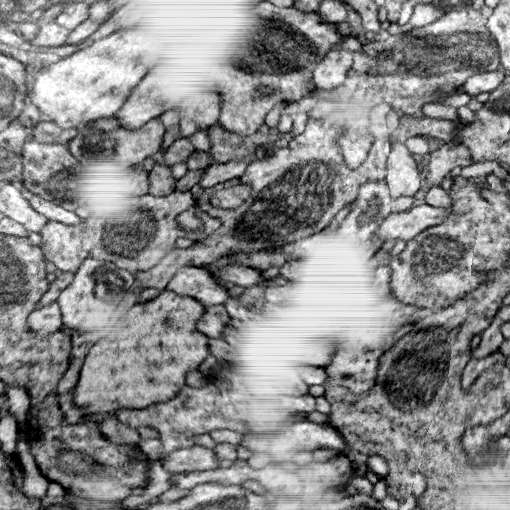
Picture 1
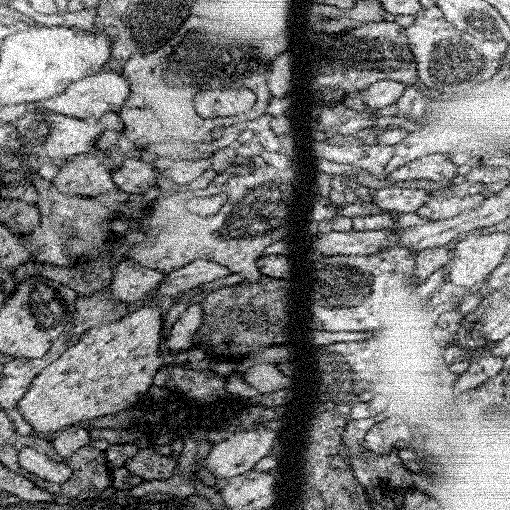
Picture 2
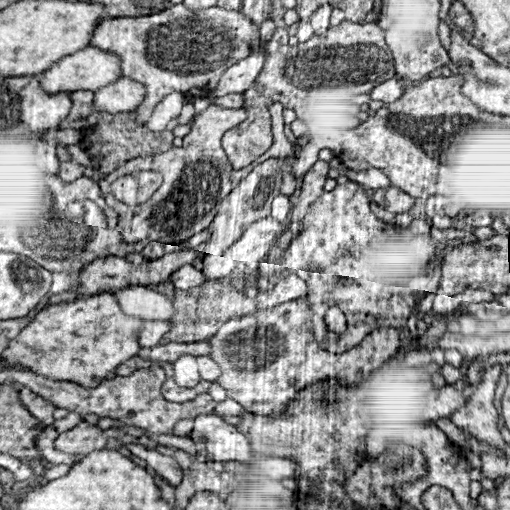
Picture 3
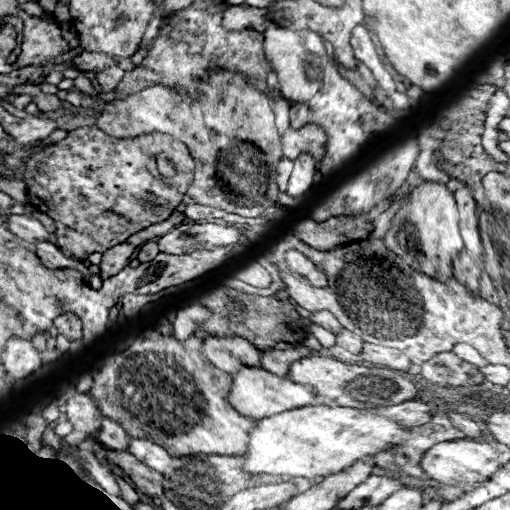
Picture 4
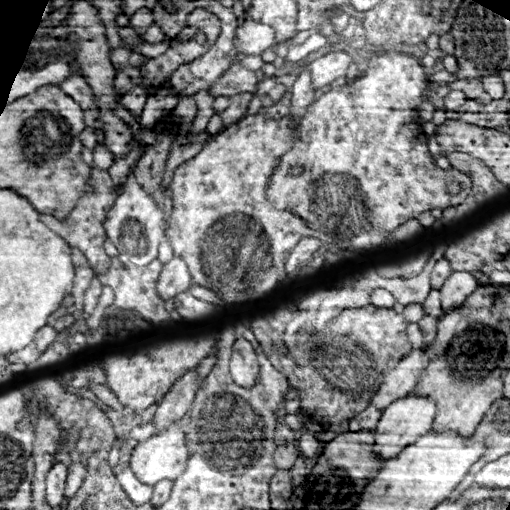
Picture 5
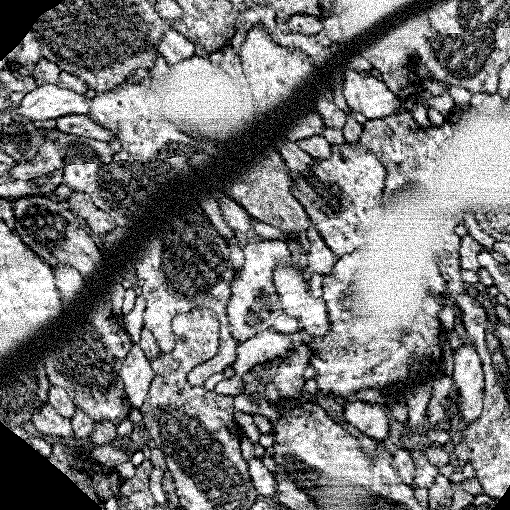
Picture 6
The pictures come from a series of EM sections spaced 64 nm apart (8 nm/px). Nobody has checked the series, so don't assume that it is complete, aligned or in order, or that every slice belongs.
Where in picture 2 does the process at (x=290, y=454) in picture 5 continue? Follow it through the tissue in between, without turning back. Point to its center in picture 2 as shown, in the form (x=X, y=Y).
(x=137, y=178)

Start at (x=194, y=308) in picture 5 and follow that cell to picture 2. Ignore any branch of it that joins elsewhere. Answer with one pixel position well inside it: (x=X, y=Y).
(x=266, y=377)

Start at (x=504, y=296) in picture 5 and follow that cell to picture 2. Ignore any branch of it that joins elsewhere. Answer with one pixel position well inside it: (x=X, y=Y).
(x=208, y=54)

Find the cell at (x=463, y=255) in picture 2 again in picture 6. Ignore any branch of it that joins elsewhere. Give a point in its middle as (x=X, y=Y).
(x=468, y=377)

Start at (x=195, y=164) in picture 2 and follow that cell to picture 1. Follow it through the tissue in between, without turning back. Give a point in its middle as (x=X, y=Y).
(x=189, y=180)

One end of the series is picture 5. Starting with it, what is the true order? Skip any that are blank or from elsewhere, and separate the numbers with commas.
5, 4, 3, 6, 1, 2

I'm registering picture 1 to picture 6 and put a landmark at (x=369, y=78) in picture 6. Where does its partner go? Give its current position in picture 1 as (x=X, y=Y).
(x=312, y=449)

